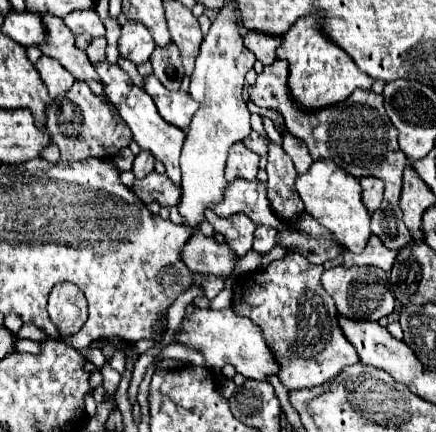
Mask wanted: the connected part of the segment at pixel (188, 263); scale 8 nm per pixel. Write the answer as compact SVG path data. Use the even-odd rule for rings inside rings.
M193 231L189 241L179 251L181 261L193 273L231 277L233 267L237 263L237 255L227 249L227 245L215 243L215 239L205 237L201 231Z

